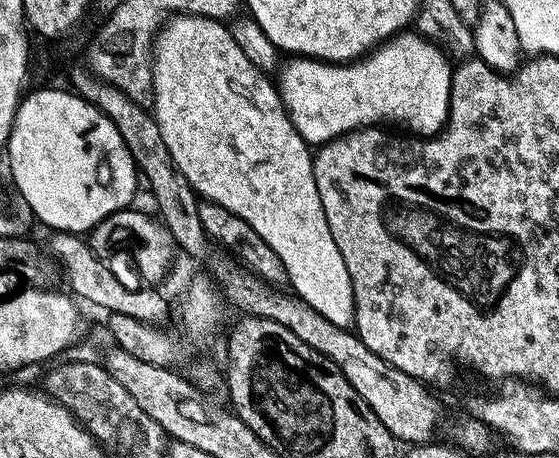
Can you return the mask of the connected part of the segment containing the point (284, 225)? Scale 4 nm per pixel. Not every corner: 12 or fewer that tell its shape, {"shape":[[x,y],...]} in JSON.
{"shape":[[225,23],[156,37],[154,117],[204,202],[343,330],[308,141]]}

